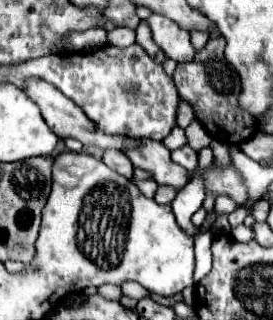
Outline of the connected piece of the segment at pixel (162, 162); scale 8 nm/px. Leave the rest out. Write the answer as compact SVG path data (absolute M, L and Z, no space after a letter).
M138 141L138 147L130 147L128 151L124 151L136 167L150 171L158 185L172 185L182 189L188 183L188 171L170 159L170 151L162 141Z

